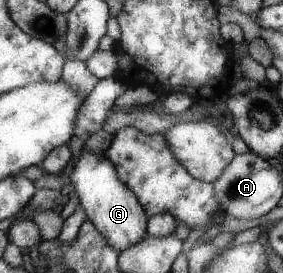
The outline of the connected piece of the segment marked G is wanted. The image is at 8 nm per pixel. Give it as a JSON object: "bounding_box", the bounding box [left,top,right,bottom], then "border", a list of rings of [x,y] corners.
{"bounding_box":[64,148,148,252],"border":[[[83,148],[80,154],[71,157],[70,175],[64,178],[76,192],[79,206],[84,208],[87,218],[92,221],[98,232],[108,240],[108,244],[116,252],[124,252],[138,242],[142,242],[147,235],[148,217],[142,203],[136,198],[122,180],[116,170],[115,163],[107,157],[106,152],[96,154],[92,150]]]}

